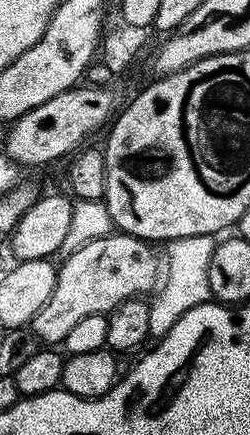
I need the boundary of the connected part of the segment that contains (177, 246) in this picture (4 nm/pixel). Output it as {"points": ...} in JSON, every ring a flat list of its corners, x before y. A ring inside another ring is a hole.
{"points":[[191,235,183,239,175,239,168,242,169,249,163,253,163,277,165,273,165,282,156,290,157,298,149,301,149,310,151,311,151,327,149,328,150,338,160,339,171,331,171,327,175,327,175,323,179,323,179,319,183,315,187,315,187,311,191,311,191,307,199,307,206,304,210,300,211,294,208,285,208,264,211,263,212,252,215,251,218,242,210,235]]}

